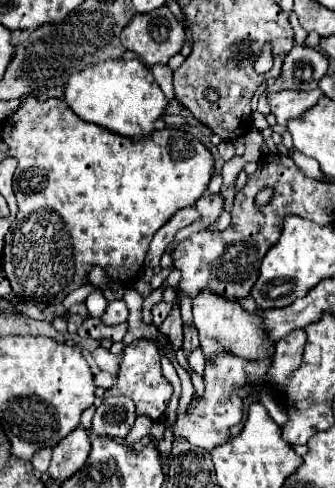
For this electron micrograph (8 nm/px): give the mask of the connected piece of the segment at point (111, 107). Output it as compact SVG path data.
M116 59L104 63L100 61L100 65L88 65L88 69L82 69L68 79L64 99L84 121L132 139L148 137L168 105L168 99L154 81L154 75L140 59Z

